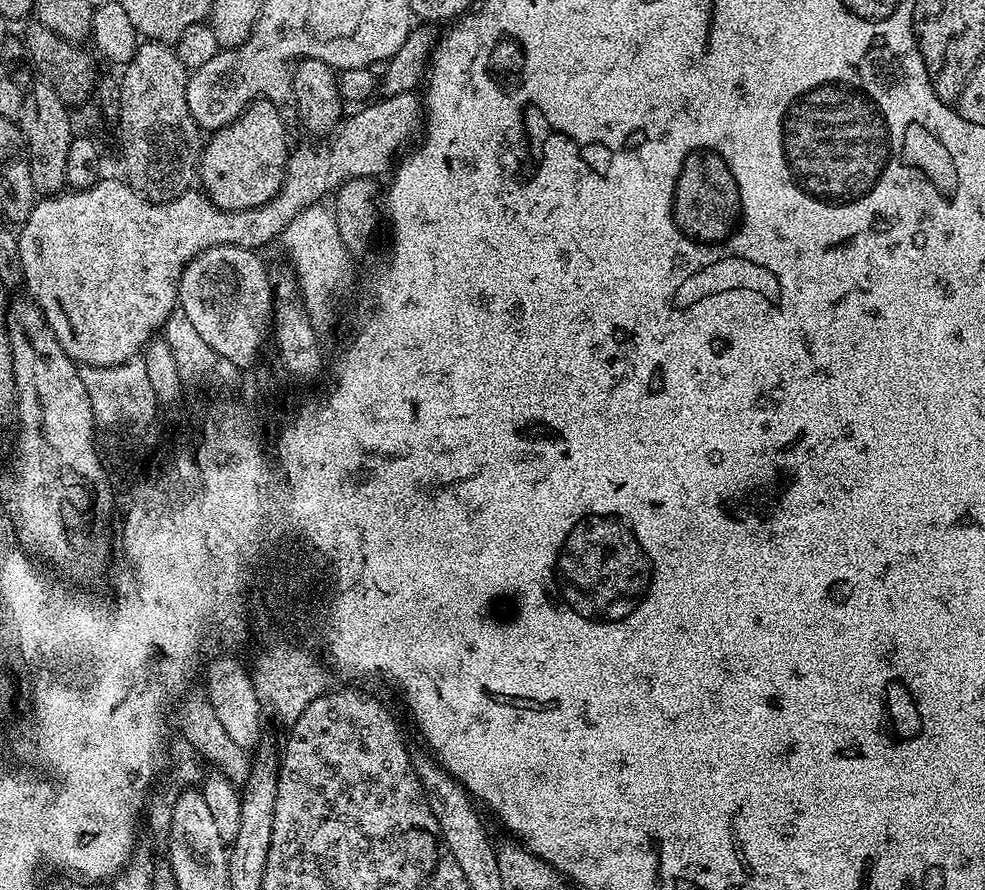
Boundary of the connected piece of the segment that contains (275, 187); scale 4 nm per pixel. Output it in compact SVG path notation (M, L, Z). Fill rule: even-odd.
M257 98L237 120L207 137L198 165L198 184L201 189L209 193L232 192L236 208L257 208L278 194L288 165L290 143L284 120L276 107L267 98Z

